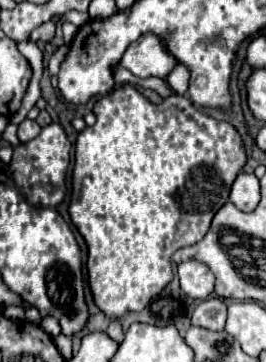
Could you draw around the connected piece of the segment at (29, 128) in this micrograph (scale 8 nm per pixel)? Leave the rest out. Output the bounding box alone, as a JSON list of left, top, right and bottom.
[19,119,41,143]

